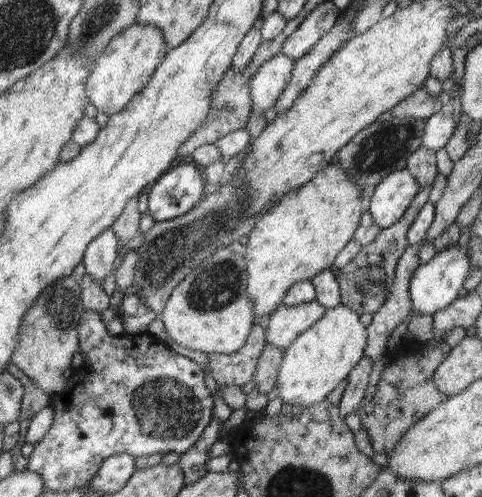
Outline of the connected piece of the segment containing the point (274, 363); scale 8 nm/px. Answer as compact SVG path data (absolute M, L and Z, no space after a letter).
M270 343L263 348L252 380L256 383L255 389L258 389L259 393L267 395L276 388L277 373L283 356L284 351Z

